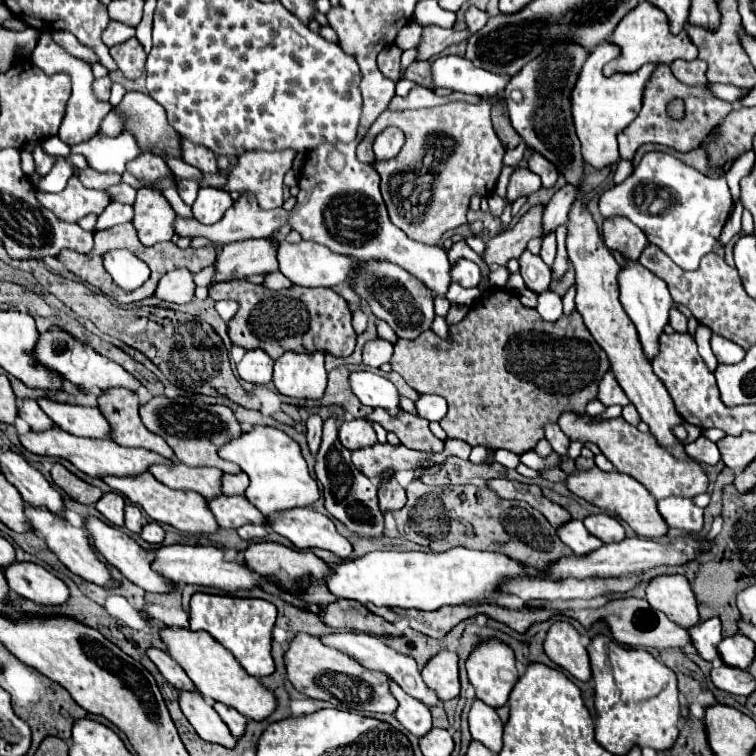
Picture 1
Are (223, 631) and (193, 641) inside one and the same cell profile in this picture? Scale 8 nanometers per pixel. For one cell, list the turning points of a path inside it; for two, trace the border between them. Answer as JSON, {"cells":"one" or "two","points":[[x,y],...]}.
{"cells":"two","points":[[189,629],[209,633],[220,645],[223,645],[237,657],[239,664],[251,676],[262,679]]}

